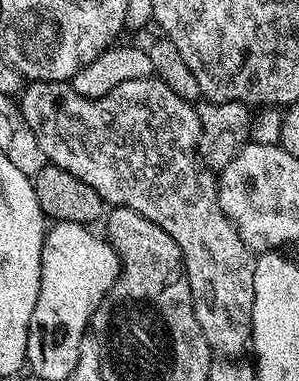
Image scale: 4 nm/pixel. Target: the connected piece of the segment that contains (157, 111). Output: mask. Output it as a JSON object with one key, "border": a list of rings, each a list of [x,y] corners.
{"border":[[[156,76],[127,80],[119,88],[111,88],[107,96],[98,98],[79,96],[69,82],[29,82],[19,101],[22,120],[29,125],[38,148],[52,165],[71,172],[71,176],[79,176],[83,184],[91,184],[110,207],[126,206],[139,212],[139,216],[147,216],[147,220],[159,224],[179,244],[191,284],[195,320],[203,328],[210,350],[221,356],[241,356],[244,350],[246,353],[253,341],[251,308],[255,300],[257,260],[219,204],[218,175],[206,168],[199,157],[201,125],[196,105],[183,100],[183,96],[175,96]]]}

